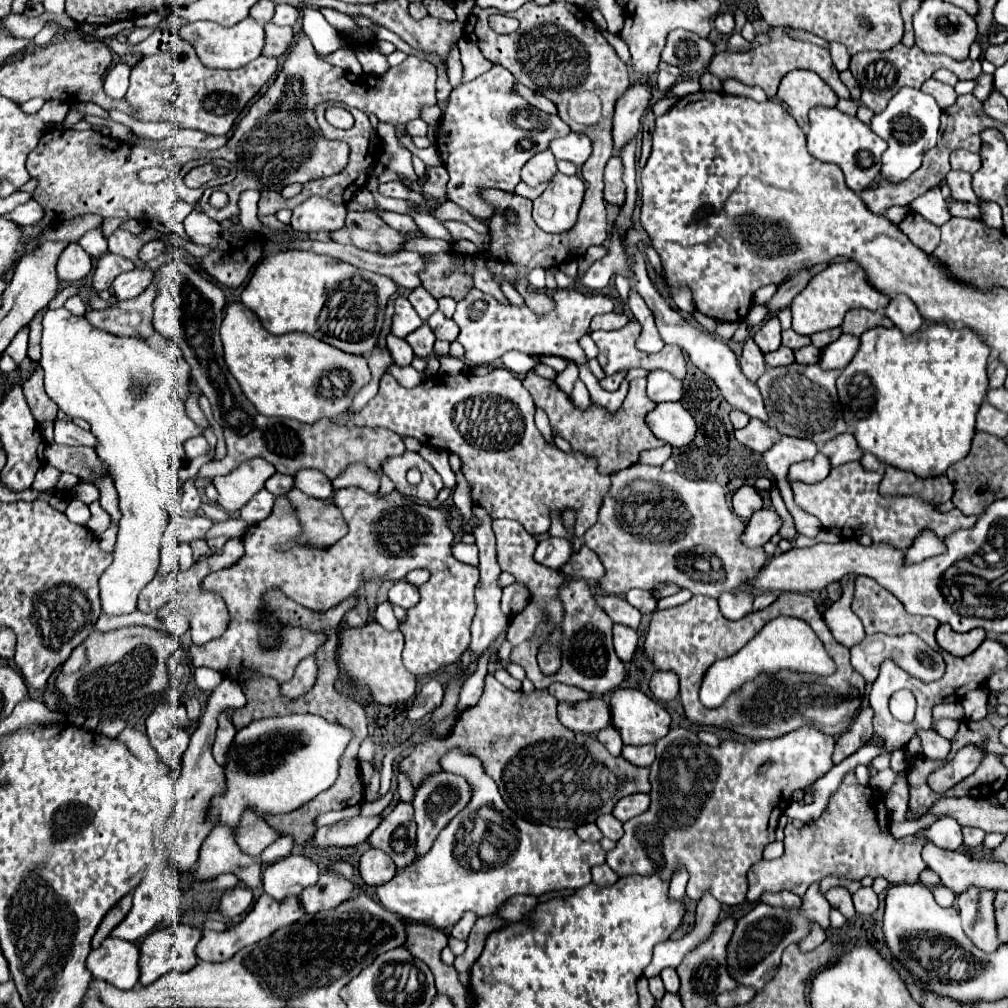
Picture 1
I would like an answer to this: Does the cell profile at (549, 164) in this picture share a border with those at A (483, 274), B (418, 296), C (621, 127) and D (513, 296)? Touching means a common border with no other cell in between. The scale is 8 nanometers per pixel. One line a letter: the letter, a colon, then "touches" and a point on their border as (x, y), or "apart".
A: apart
B: apart
C: apart
D: apart

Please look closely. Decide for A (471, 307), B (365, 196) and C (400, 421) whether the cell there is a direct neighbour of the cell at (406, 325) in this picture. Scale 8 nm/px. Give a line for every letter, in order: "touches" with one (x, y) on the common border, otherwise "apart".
A: apart
B: apart
C: apart

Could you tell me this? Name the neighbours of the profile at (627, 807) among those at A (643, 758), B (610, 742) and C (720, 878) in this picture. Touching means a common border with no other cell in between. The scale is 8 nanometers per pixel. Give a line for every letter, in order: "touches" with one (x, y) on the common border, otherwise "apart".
A: apart
B: apart
C: touches (642, 812)

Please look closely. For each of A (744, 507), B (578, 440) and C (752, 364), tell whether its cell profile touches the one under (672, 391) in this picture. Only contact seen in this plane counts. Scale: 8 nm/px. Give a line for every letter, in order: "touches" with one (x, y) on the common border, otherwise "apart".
A: apart
B: touches (646, 393)
C: apart

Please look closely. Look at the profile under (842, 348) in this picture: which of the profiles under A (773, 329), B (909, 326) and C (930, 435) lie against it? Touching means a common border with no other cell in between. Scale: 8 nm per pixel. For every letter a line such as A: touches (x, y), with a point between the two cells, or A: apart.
A: apart
B: apart
C: touches (853, 357)

